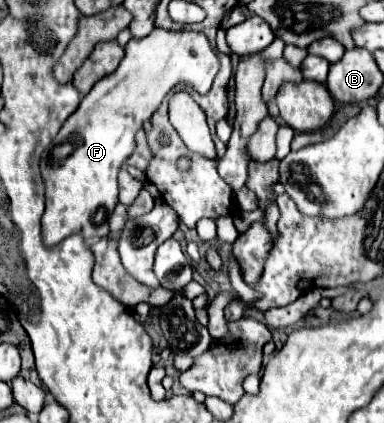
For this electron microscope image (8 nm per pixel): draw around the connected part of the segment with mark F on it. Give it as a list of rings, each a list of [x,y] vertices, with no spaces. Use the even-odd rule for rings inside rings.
[[[155,28],[155,30],[153,30],[149,36],[145,36],[145,38],[139,38],[139,40],[133,38],[133,40],[129,40],[127,46],[125,46],[125,58],[121,60],[119,68],[117,68],[113,74],[101,78],[101,80],[91,88],[91,92],[83,96],[79,108],[67,118],[67,122],[63,124],[63,128],[59,130],[59,134],[55,136],[51,150],[47,150],[45,156],[43,156],[41,174],[43,174],[43,178],[45,178],[45,200],[47,200],[47,208],[45,208],[45,214],[43,214],[43,218],[41,218],[43,242],[45,242],[47,246],[55,246],[55,244],[59,244],[63,238],[67,238],[67,236],[71,236],[71,234],[81,234],[81,236],[87,240],[87,244],[93,244],[93,242],[97,242],[99,238],[107,236],[107,234],[109,234],[107,218],[113,214],[113,210],[115,210],[115,206],[117,206],[117,192],[119,192],[117,176],[119,176],[121,166],[127,162],[127,158],[129,158],[129,156],[133,154],[133,150],[135,150],[135,134],[137,134],[139,130],[143,130],[143,122],[147,122],[147,120],[153,116],[153,112],[161,106],[161,100],[165,98],[165,94],[167,94],[173,86],[177,86],[179,82],[189,82],[191,86],[201,86],[201,90],[207,90],[207,92],[209,92],[211,86],[213,86],[213,80],[215,80],[217,72],[219,72],[219,56],[217,56],[217,52],[211,48],[207,36],[203,36],[201,32],[165,32],[165,30],[161,30],[161,28]],[[55,148],[57,148],[57,152],[59,152],[61,148],[69,148],[69,152],[67,152],[67,154],[63,152],[63,156],[57,156],[57,154],[55,154]]]

